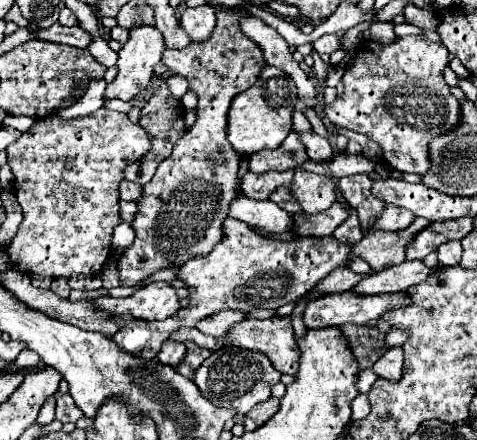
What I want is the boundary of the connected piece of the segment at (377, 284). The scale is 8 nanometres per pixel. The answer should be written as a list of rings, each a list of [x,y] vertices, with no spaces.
[[[408,260],[408,262],[396,264],[396,266],[388,266],[380,272],[368,274],[364,280],[360,280],[360,284],[356,284],[356,288],[352,288],[352,292],[360,294],[360,296],[404,292],[412,284],[426,280],[426,276],[432,270],[434,268],[424,266],[420,260]]]

